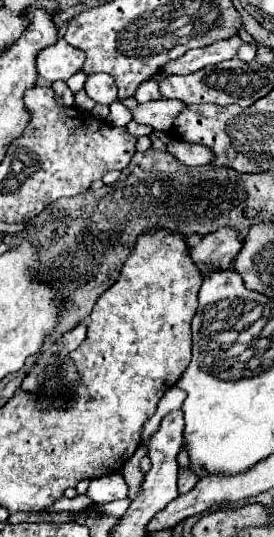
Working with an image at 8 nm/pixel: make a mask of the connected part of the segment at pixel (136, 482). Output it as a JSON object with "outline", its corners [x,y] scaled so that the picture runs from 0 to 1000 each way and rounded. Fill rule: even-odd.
{"outline":[[[507,831],[485,849],[453,864],[445,885],[456,890],[467,905],[467,926],[485,931],[493,924],[504,924],[515,909],[515,898],[529,890],[529,883],[511,873],[511,855],[536,847],[536,832]]]}

